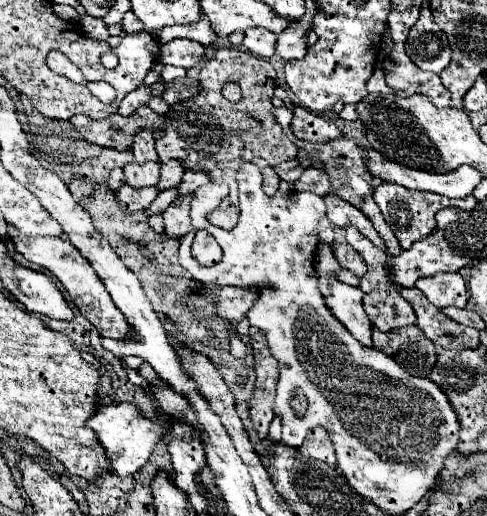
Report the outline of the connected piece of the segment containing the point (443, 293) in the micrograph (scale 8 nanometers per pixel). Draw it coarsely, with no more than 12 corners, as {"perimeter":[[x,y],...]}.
{"perimeter":[[437,273],[415,287],[437,307],[463,307],[459,273]]}

